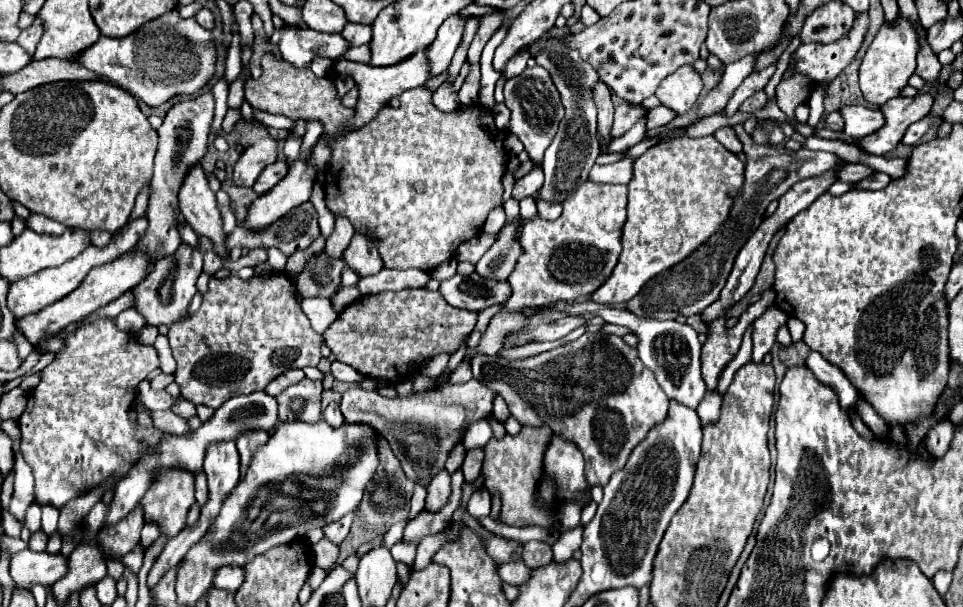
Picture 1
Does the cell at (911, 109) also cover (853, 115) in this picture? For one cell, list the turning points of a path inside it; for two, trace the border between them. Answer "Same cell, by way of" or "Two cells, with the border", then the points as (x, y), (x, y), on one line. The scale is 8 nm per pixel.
Two cells, with the border (858, 140), (864, 138), (864, 136), (872, 135), (874, 132), (880, 130), (882, 126), (884, 126), (885, 116), (881, 108)

